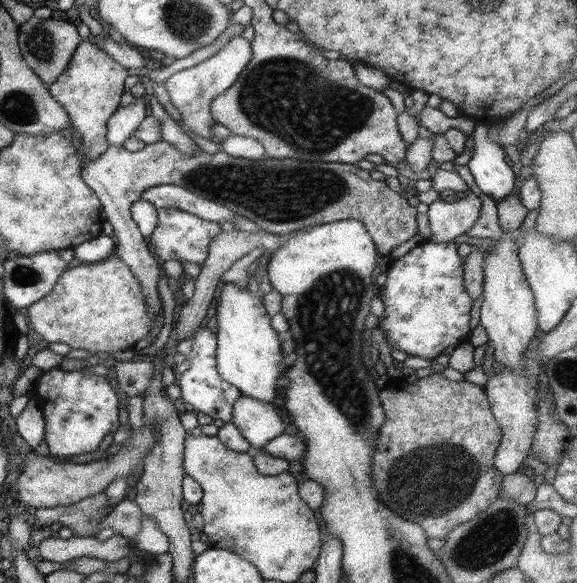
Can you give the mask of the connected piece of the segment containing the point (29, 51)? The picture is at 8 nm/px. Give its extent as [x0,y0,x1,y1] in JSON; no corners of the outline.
[17,17,82,86]

